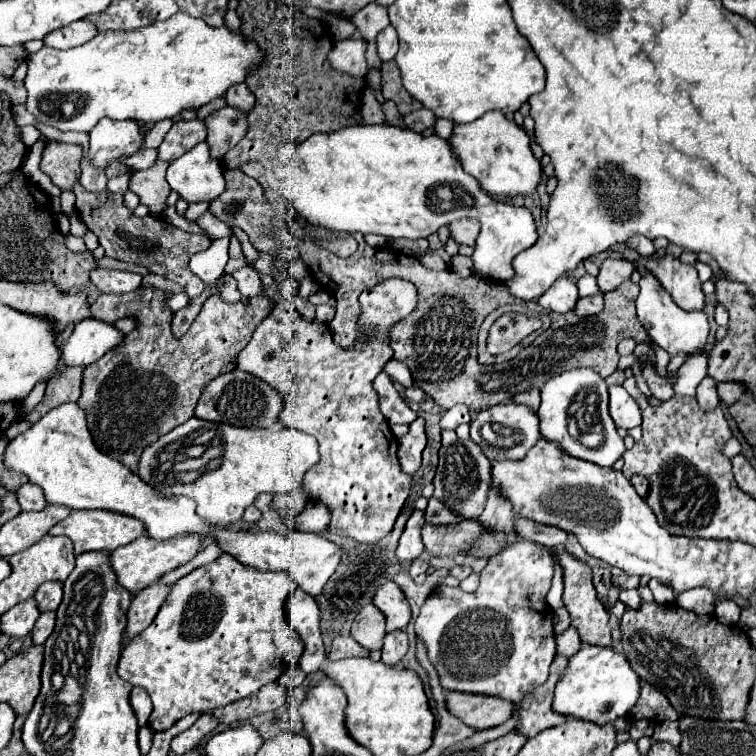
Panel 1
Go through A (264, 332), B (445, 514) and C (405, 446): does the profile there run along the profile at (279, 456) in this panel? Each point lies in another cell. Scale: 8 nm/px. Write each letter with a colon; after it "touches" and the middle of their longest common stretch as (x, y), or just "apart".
A: touches (317, 448)
B: apart
C: apart

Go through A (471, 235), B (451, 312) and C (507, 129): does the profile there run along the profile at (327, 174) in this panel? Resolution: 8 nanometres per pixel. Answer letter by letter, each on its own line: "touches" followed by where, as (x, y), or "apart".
A: touches (469, 218)
B: touches (494, 280)
C: touches (466, 171)

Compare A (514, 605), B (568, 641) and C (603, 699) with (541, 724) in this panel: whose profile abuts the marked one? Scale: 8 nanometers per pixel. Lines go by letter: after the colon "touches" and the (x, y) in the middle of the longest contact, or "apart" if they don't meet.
A: touches (538, 684)
B: touches (562, 654)
C: touches (553, 693)

